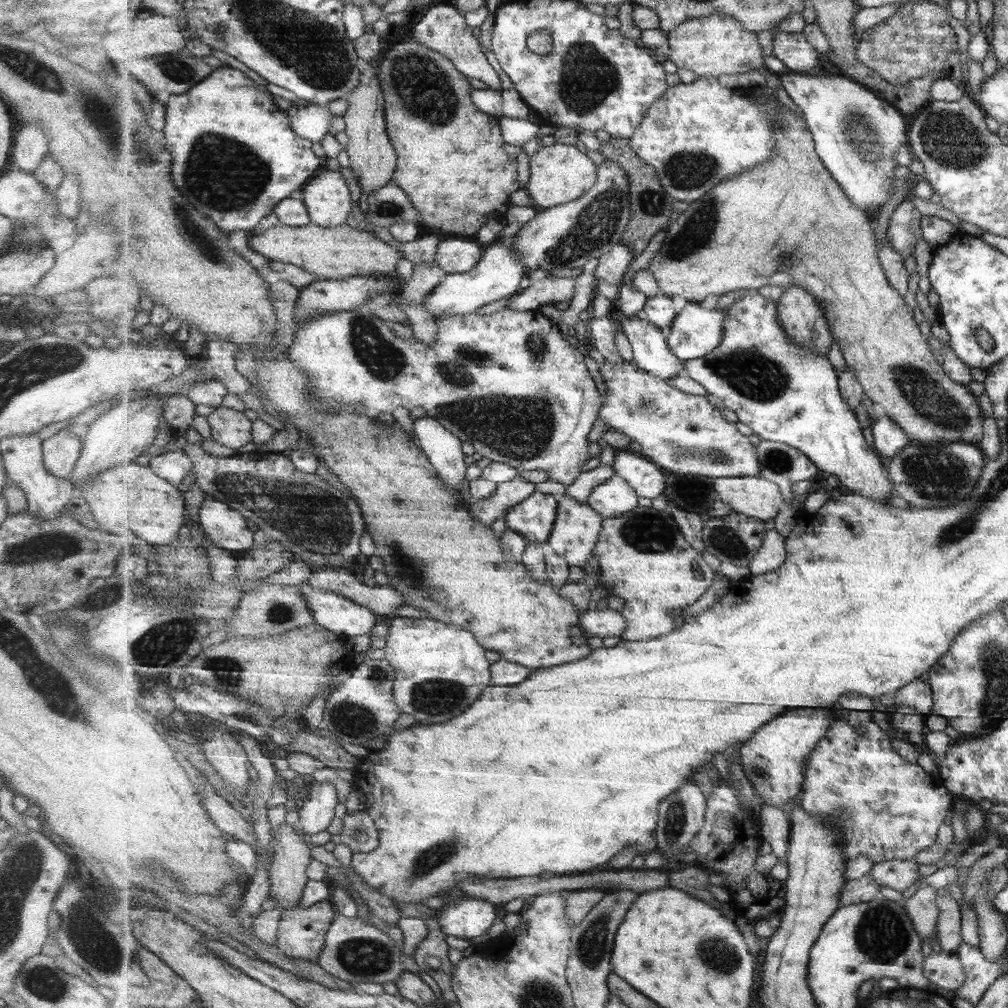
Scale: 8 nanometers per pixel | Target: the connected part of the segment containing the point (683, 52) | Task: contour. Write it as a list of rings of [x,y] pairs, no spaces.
[[[730,14],[695,17],[668,33],[668,39],[670,40],[668,59],[677,68],[693,71],[697,78],[717,78],[723,74],[761,71],[762,68],[767,68],[766,56],[763,54],[758,33],[745,30]]]

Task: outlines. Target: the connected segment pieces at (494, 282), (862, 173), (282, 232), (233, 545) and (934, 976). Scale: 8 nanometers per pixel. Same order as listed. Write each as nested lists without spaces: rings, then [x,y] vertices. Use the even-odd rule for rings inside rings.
[[[512,239],[502,240],[485,247],[479,264],[473,270],[463,274],[448,274],[446,279],[425,297],[424,307],[435,320],[457,313],[471,314],[481,306],[512,297],[521,290],[521,280],[527,277],[528,273],[528,268],[512,250]]]
[[[791,71],[778,77],[788,96],[802,110],[808,130],[813,133],[818,155],[831,171],[833,178],[843,187],[851,202],[868,217],[881,212],[881,208],[897,192],[897,187],[892,187],[895,168],[900,165],[896,159],[896,152],[902,146],[907,146],[910,140],[905,113],[869,87],[845,74],[810,75]]]
[[[313,222],[307,226],[279,223],[255,231],[250,245],[269,260],[294,264],[323,279],[344,279],[359,275],[396,278],[401,252],[383,239],[375,229],[357,230],[346,224],[327,228]]]
[[[205,495],[199,509],[199,522],[208,537],[225,550],[248,551],[255,545],[247,517],[212,496]]]
[[[937,949],[928,951],[924,960],[927,978],[937,987],[956,991],[967,980],[964,964],[957,954]]]

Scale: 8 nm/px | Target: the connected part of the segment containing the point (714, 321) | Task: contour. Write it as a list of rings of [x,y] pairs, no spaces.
[[[682,303],[678,318],[673,326],[668,330],[668,344],[671,351],[684,362],[695,360],[695,358],[707,357],[721,345],[725,338],[725,319],[728,316],[728,309],[722,308],[703,308],[700,303]]]

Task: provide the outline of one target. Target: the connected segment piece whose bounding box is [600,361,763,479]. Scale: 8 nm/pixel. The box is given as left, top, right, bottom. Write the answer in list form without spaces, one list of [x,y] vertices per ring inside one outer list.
[[[605,361],[600,365],[600,374],[603,378],[603,382],[605,382],[605,396],[603,396],[603,398],[601,396],[600,418],[609,426],[609,428],[627,433],[635,442],[643,447],[643,456],[650,459],[651,462],[658,464],[658,466],[666,472],[677,472],[677,474],[701,474],[701,476],[714,476],[715,479],[727,477],[761,477],[763,475],[759,462],[758,446],[753,446],[753,444],[749,442],[749,438],[737,430],[737,424],[735,422],[729,422],[729,420],[723,416],[722,410],[715,408],[713,404],[709,404],[709,400],[707,400],[705,395],[691,396],[691,394],[685,394],[685,392],[681,392],[681,390],[676,390],[667,384],[668,380],[649,374],[647,371],[635,367],[632,362],[625,362],[623,365],[615,365]]]

